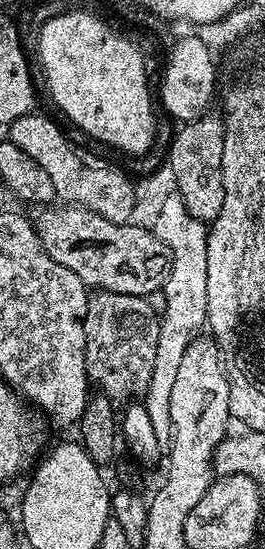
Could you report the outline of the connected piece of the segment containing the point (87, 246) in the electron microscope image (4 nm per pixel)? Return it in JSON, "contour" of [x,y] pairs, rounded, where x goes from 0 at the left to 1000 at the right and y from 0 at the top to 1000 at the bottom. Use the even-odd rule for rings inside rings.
{"contour":[[[174,373],[136,397],[136,419],[181,468],[226,475],[242,490],[272,490],[328,526],[423,530],[540,541],[577,539],[577,530],[608,532],[626,521],[626,499],[642,495],[642,457],[581,430],[577,419],[506,413],[491,406],[426,406],[313,377],[275,373]]]}

